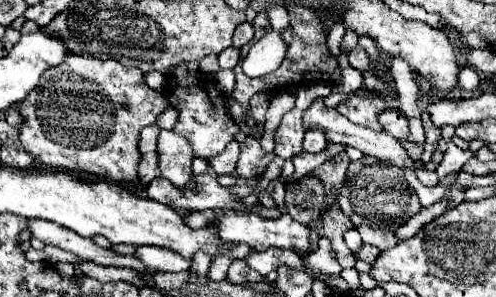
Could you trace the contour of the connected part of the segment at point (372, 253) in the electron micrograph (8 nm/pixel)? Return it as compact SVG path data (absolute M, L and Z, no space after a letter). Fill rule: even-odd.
M363 244L363 246L361 246L361 250L359 250L359 254L353 254L353 256L355 256L355 260L363 260L363 262L371 264L371 262L379 256L379 248Z

